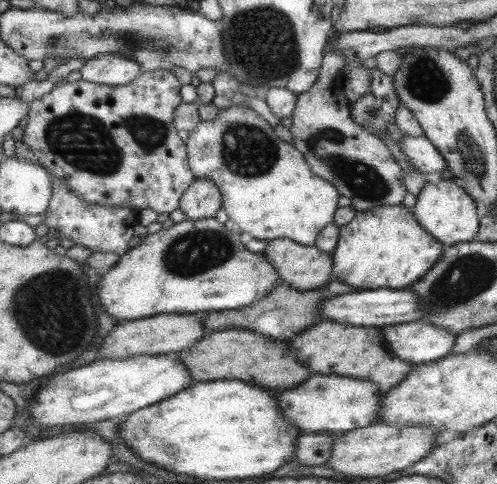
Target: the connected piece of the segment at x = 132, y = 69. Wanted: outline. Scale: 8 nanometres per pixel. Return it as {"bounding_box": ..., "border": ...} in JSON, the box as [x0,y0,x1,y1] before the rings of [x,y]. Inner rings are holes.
{"bounding_box":[80,53,142,86],"border":[[[106,53],[89,60],[80,71],[83,80],[109,86],[123,86],[135,81],[142,68],[133,59],[127,59],[126,55]]]}

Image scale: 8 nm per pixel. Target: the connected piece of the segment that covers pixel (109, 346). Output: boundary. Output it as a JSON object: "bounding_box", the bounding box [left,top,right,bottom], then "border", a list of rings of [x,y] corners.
{"bounding_box":[99,314,207,359],"border":[[[158,314],[155,317],[141,318],[134,321],[121,322],[114,330],[103,339],[101,346],[105,348],[99,359],[126,359],[137,355],[160,355],[167,353],[177,353],[195,342],[207,333],[203,330],[203,321],[199,314]]]}

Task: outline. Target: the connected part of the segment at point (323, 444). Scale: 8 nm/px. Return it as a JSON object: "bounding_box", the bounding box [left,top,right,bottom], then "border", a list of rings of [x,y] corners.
{"bounding_box":[293,434,332,466],"border":[[[304,434],[295,444],[293,461],[301,466],[321,466],[331,453],[332,434]]]}

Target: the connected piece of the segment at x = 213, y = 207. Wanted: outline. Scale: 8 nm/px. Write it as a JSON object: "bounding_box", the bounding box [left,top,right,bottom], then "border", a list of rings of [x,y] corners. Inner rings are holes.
{"bounding_box":[178,178,221,221],"border":[[[208,178],[194,179],[178,202],[178,208],[185,218],[194,221],[214,217],[221,206],[221,191]]]}

